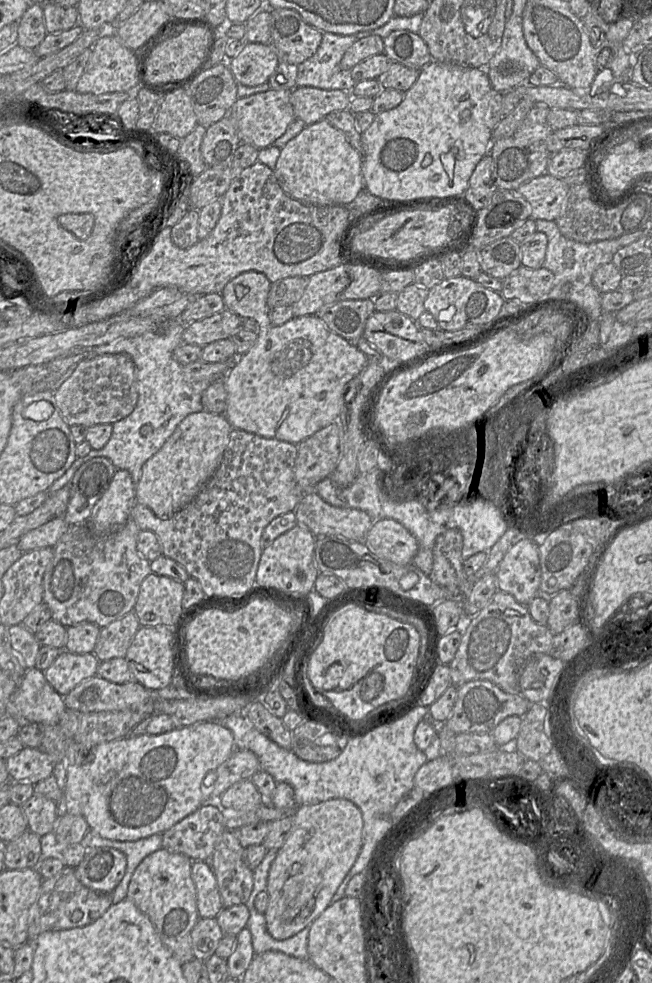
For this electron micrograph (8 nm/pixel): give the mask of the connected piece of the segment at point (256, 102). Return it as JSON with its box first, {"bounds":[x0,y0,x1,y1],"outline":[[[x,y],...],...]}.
{"bounds":[228,89,295,149],"outline":[[[270,89],[249,97],[238,98],[228,115],[233,118],[233,124],[241,143],[262,149],[272,145],[276,139],[281,137],[295,119],[294,110],[290,103],[290,94],[289,90]]]}

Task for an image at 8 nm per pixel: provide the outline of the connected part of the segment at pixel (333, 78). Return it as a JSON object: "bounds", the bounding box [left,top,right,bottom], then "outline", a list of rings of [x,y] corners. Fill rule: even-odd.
{"bounds":[296,33,358,93],"outline":[[[322,33],[322,41],[316,53],[297,66],[296,87],[350,93],[356,82],[351,76],[351,70],[343,70],[340,63],[345,52],[358,40],[357,36]]]}

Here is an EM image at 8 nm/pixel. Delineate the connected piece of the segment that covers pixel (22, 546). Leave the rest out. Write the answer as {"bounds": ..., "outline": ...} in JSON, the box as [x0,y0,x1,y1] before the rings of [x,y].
{"bounds":[17,517,69,552],"outline":[[[63,517],[54,518],[24,534],[19,539],[17,546],[22,552],[54,547],[68,528],[69,524]]]}

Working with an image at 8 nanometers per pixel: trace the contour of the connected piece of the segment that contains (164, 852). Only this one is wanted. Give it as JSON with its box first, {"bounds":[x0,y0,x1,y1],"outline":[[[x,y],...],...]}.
{"bounds":[127,847,200,964],"outline":[[[162,847],[146,856],[137,866],[127,892],[127,898],[149,918],[163,945],[181,964],[194,959],[190,932],[200,918],[197,890],[191,877],[192,862],[189,857]]]}

